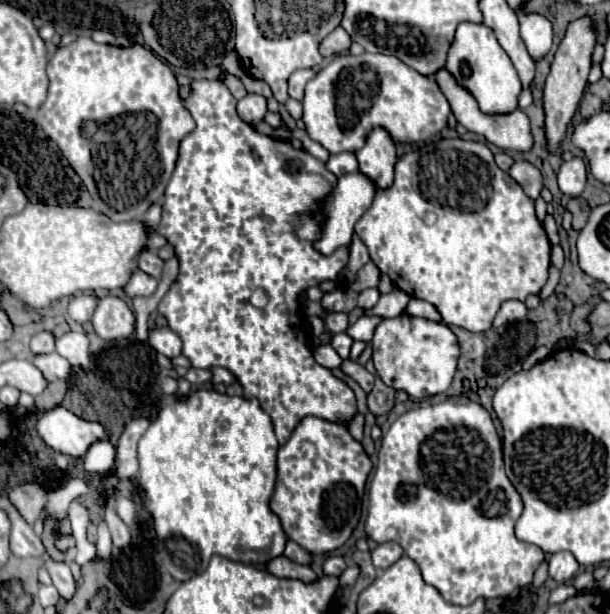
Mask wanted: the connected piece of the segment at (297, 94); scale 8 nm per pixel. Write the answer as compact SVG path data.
M299 69L299 71L291 73L291 77L289 77L289 97L301 101L303 99L303 89L305 89L307 81L313 79L313 75L315 75L313 69Z

